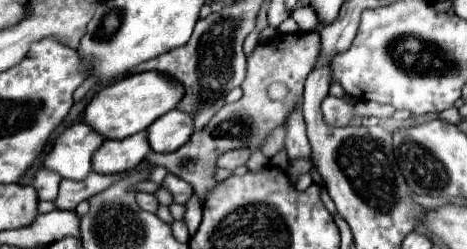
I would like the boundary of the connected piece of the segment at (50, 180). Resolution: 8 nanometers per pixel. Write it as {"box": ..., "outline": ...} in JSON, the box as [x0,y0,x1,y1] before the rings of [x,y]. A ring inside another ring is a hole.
{"box":[33,169,61,201],"outline":[[[41,169],[33,181],[33,187],[39,195],[39,199],[45,199],[45,201],[53,201],[57,197],[57,191],[59,191],[59,183],[61,183],[61,177],[53,171],[47,171],[47,169]]]}

